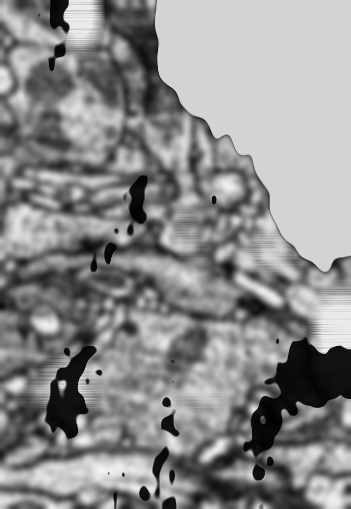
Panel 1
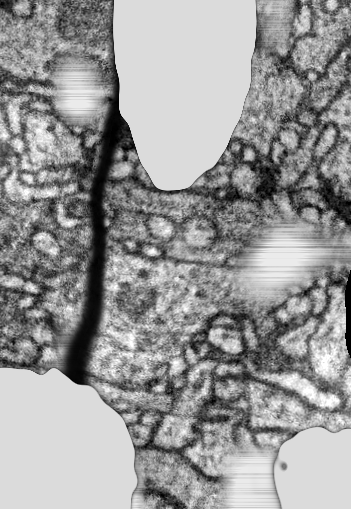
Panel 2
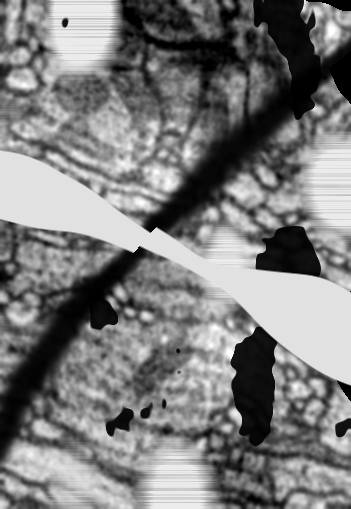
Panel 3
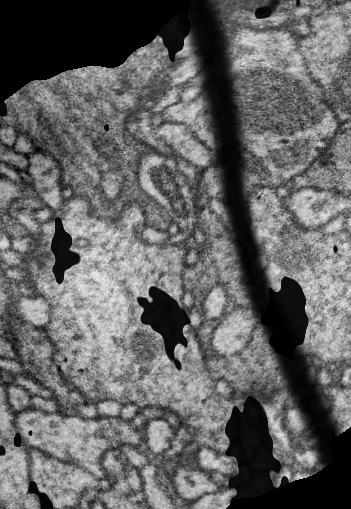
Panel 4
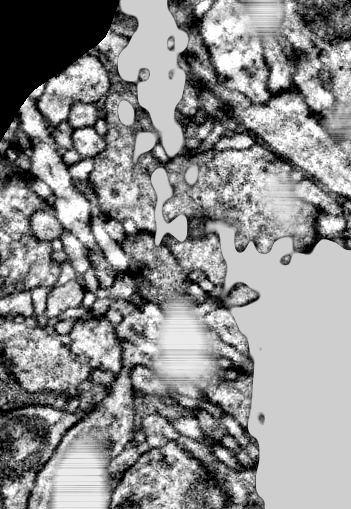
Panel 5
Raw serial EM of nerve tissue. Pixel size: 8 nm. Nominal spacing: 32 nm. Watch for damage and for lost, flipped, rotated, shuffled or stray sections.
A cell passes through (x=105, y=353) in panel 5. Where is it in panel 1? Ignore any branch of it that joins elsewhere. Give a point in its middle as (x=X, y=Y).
(x=227, y=189)

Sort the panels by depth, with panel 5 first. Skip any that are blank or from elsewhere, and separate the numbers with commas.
5, 1, 3, 2, 4

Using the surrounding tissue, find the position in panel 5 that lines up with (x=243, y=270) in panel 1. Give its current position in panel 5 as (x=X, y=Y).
(x=108, y=261)

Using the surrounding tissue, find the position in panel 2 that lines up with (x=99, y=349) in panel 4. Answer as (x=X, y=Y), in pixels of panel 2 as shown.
(x=113, y=341)

